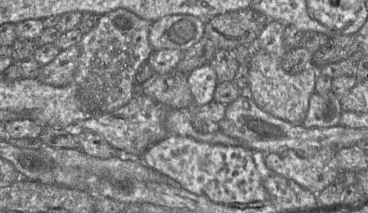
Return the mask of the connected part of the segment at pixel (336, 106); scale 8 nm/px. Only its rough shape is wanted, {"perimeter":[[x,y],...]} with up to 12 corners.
{"perimeter":[[330,91],[314,92],[302,125],[339,125],[341,100]]}

